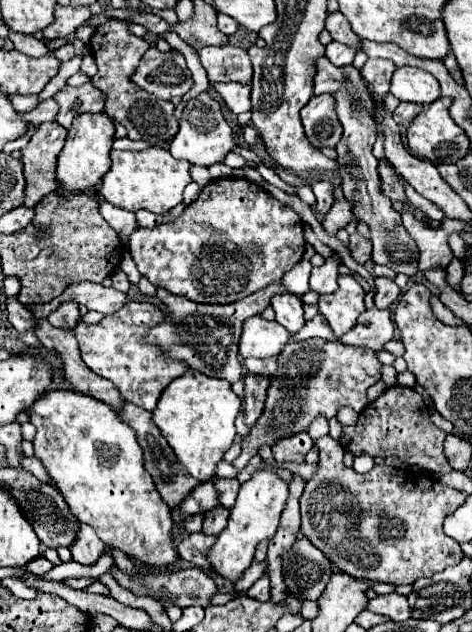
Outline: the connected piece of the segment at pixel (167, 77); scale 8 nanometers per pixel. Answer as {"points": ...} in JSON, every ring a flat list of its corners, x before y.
{"points":[[149,48,143,54,131,80,161,100,183,96,193,86,193,78,185,60,181,60,181,54,177,50,161,54,157,48]]}

